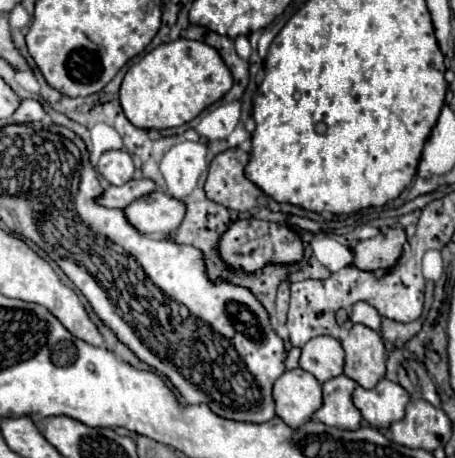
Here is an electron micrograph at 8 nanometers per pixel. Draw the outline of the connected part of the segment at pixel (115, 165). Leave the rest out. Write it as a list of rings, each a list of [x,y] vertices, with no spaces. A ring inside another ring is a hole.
[[[106,151],[98,165],[96,171],[112,185],[124,185],[126,181],[130,181],[134,177],[134,163],[132,157],[126,151]]]

